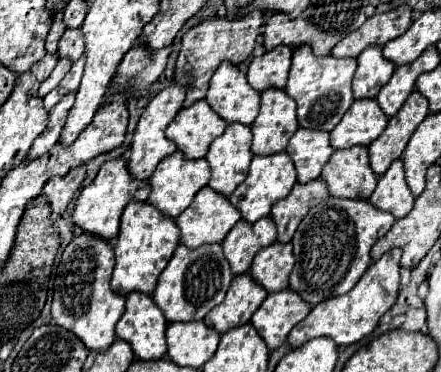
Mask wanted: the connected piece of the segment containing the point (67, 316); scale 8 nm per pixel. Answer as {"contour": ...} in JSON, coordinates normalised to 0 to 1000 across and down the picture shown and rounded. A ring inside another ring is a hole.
{"contour":[[[170,624],[170,640],[147,667],[143,694],[129,715],[120,823],[116,823],[120,860],[138,882],[179,903],[202,941],[220,946],[243,941],[261,919],[261,871],[283,839],[283,801],[265,796],[247,774],[256,715],[261,688],[252,656],[193,624]]]}

